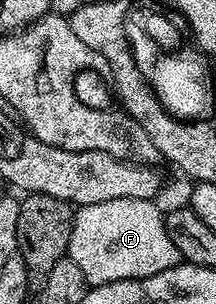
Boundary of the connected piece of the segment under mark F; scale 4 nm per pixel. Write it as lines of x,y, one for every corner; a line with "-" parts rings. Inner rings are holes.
124,198
123,200
103,200
103,204
87,204
76,207
71,228
68,258
82,270
90,287
111,284
115,280
135,280
167,272
167,268
182,265
183,259
179,248
175,248
171,236
167,236
165,214
157,207
152,198

